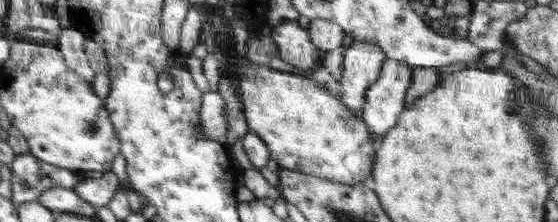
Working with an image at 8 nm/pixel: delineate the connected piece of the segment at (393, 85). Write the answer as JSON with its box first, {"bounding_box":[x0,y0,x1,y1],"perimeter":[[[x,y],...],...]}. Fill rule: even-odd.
{"bounding_box":[360,59,413,143],"perimeter":[[[387,59],[378,80],[365,93],[360,117],[376,143],[399,121],[413,73],[408,65]]]}

